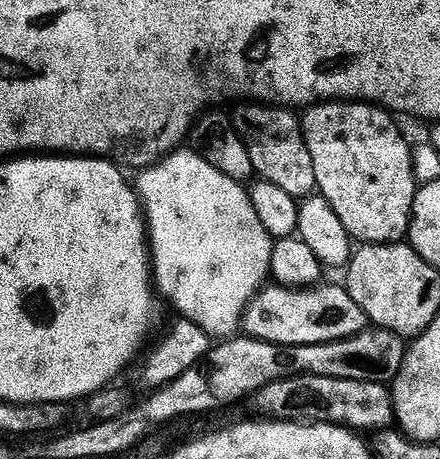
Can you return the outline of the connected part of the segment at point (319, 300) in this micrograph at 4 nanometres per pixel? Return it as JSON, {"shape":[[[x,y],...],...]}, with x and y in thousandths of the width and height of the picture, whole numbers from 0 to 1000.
{"shape":[[[777,619],[743,621],[736,630],[716,625],[623,627],[600,627],[561,667],[561,680],[552,684],[548,702],[559,732],[582,734],[589,743],[609,743],[623,752],[718,752],[720,747],[773,743],[836,715],[839,702],[830,678],[820,678],[820,669],[811,669],[811,660],[802,660],[802,651]]]}

